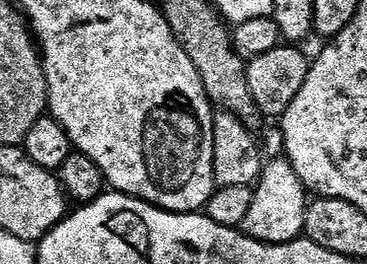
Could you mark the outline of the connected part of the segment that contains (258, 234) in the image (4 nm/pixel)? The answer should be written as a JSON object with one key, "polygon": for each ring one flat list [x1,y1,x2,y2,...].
{"polygon":[[269,159,265,163,260,179,252,188,254,202,250,202,250,211,246,213,242,225,244,235,259,244,288,244,292,240,301,239,304,230,304,215,310,203,309,197,288,159,279,159]]}

